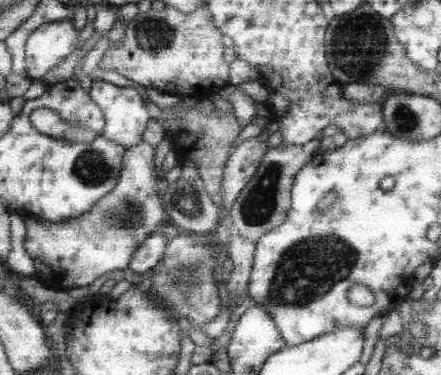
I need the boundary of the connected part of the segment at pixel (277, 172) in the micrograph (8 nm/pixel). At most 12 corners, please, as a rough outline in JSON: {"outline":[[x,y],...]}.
{"outline":[[320,139],[271,147],[231,208],[234,235],[256,241],[291,207],[294,177]]}

